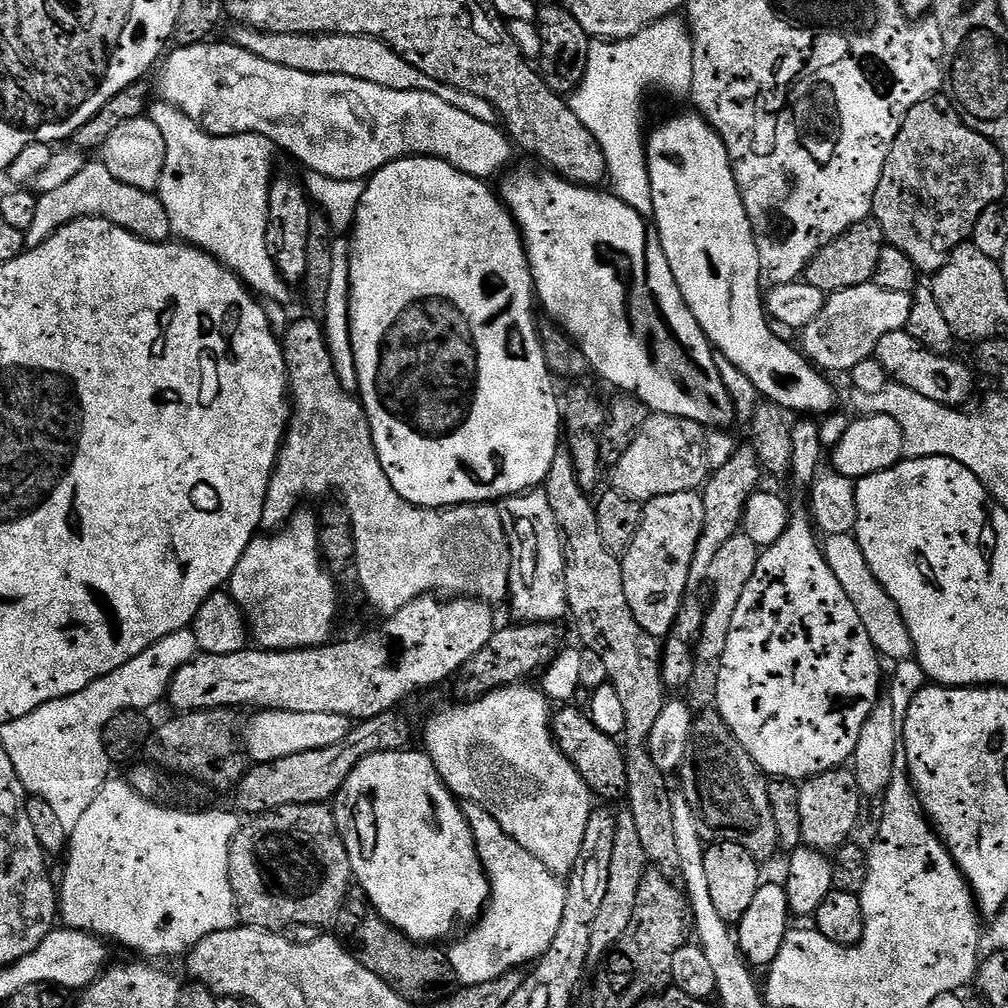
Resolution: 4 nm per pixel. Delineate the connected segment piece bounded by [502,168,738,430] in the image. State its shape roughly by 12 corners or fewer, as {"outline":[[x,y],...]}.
{"outline":[[509,171],[539,307],[653,413],[738,413],[653,225]]}

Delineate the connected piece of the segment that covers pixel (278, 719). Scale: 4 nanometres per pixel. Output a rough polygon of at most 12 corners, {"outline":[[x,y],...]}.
{"outline":[[260,710],[248,724],[249,761],[347,740],[342,714]]}

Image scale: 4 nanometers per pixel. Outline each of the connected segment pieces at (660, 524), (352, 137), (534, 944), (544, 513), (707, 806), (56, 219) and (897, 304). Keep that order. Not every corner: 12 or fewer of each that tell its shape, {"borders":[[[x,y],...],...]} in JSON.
{"borders":[[[699,491],[643,505],[622,557],[626,602],[664,638],[704,525]],[[176,46],[159,99],[308,172],[433,156],[488,182],[503,127],[418,90]],[[463,801],[489,889],[447,949],[461,985],[523,969],[554,942],[566,884]],[[543,490],[498,504],[507,603],[522,624],[569,615],[564,538]],[[719,712],[678,769],[705,842],[780,848],[769,777]],[[103,162],[39,197],[28,248],[87,216],[155,244],[172,236],[159,195]],[[875,282],[833,292],[799,333],[825,373],[873,359],[907,329],[909,293]]]}

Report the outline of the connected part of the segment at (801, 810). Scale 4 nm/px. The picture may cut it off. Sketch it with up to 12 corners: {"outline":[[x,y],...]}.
{"outline":[[847,767],[799,785],[802,841],[832,854],[849,843],[862,797]]}

